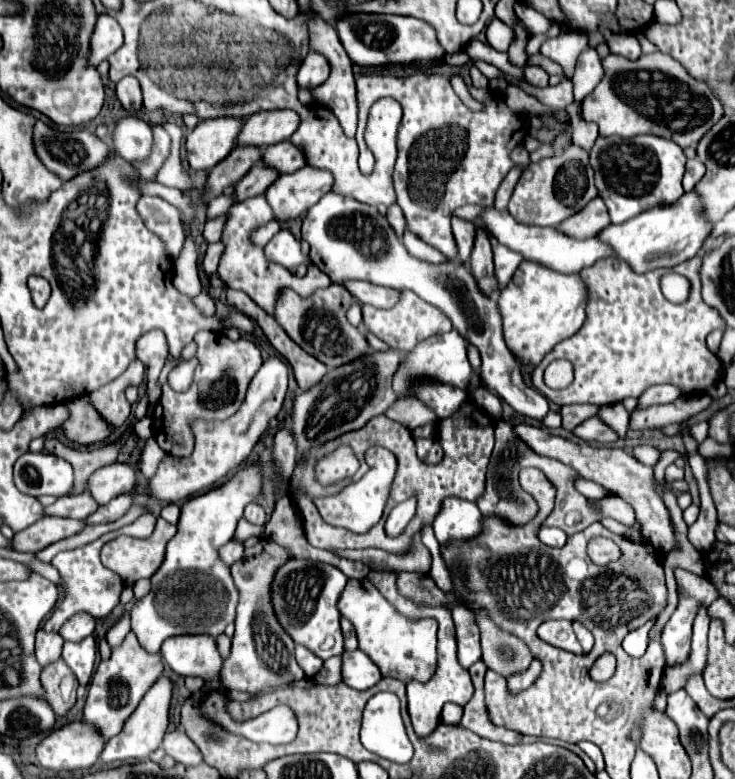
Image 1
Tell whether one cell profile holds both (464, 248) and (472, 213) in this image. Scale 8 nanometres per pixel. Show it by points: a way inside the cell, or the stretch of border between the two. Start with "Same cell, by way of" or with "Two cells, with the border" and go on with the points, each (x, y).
Two cells, with the border (453, 216), (458, 216), (459, 218), (463, 218), (463, 220), (473, 222), (475, 226)

